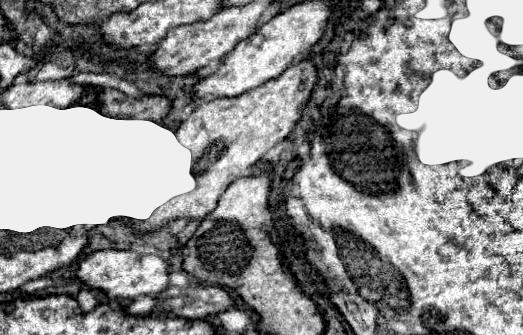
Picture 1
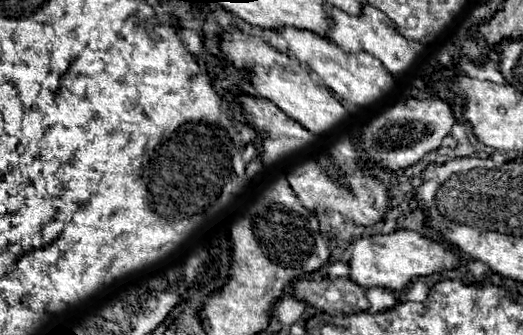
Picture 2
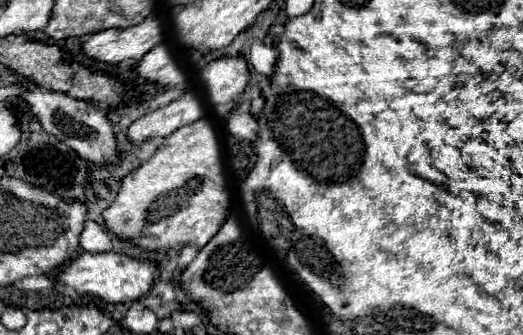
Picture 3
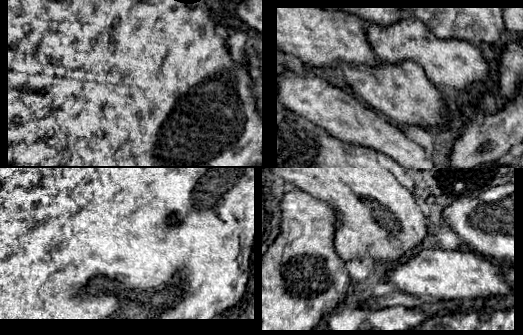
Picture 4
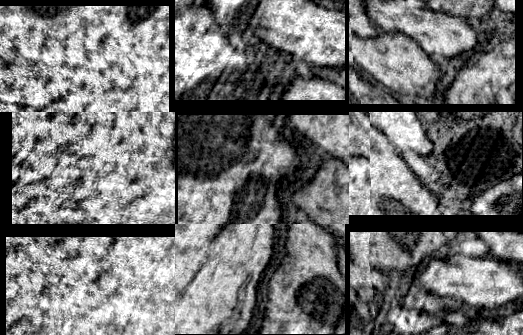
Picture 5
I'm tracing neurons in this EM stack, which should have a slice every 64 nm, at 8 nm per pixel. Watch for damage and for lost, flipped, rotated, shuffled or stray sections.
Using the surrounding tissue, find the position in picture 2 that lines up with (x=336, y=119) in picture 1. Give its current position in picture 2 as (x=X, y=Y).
(x=207, y=142)

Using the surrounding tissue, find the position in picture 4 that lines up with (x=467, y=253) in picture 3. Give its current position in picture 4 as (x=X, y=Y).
(x=38, y=240)

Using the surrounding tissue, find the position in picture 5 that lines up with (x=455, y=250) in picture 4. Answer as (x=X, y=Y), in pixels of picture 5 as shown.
(x=464, y=253)

